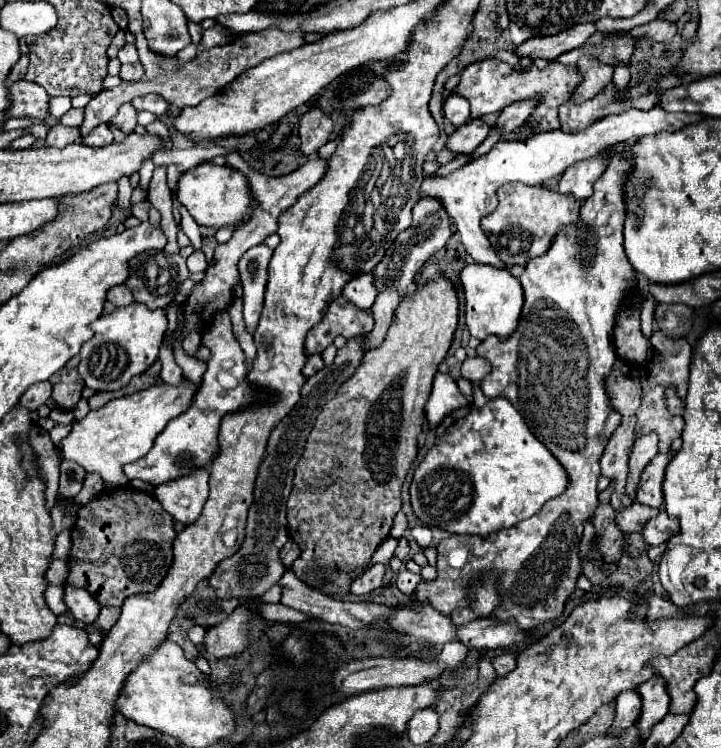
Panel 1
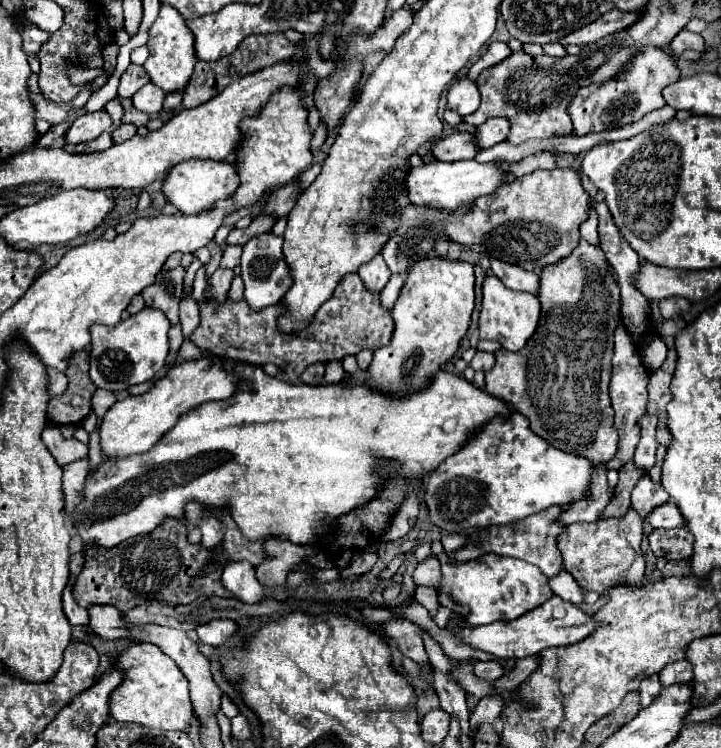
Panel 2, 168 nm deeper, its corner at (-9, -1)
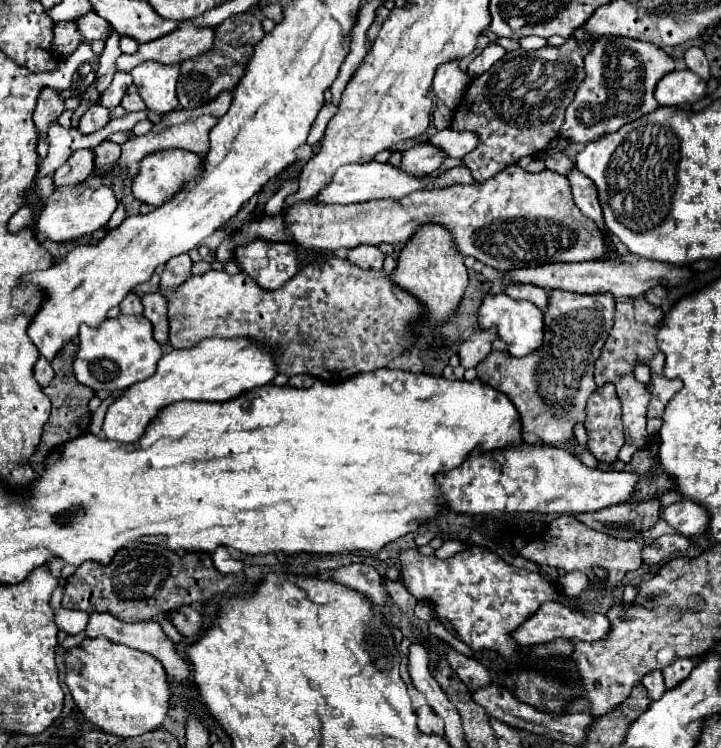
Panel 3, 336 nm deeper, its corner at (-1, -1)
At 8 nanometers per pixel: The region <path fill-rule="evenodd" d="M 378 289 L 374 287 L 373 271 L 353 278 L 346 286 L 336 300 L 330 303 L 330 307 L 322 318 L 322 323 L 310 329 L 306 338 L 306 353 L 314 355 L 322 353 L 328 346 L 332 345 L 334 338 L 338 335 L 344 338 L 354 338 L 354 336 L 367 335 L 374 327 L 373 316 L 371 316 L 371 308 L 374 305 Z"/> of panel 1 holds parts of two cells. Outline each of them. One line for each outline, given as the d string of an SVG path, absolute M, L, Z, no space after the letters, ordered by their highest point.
M373 271L353 278L352 281L344 286L341 293L350 305L369 312L378 294L378 289L374 287Z
M342 295L330 303L330 307L322 318L322 323L310 329L306 338L306 353L314 355L322 353L332 345L338 335L344 338L367 335L374 327L373 316L369 311L363 311L350 305Z

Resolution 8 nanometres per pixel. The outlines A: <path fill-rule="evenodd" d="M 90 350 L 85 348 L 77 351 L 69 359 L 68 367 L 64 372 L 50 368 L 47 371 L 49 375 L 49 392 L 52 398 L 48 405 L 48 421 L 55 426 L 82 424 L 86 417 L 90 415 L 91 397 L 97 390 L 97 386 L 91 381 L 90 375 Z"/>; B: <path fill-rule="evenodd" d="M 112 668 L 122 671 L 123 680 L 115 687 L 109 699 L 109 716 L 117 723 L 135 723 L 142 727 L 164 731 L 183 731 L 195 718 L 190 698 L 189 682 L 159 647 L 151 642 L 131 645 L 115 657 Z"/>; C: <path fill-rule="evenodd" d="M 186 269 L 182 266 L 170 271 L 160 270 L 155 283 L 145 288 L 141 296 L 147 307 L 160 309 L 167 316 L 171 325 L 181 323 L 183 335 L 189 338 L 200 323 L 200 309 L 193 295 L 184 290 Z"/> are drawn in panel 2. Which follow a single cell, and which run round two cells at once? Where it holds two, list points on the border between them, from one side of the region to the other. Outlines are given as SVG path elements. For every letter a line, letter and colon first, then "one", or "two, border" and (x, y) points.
A: two, border (64, 372), (67, 380), (66, 388), (61, 394), (52, 397)
B: one
C: two, border (183, 289), (178, 305), (180, 321)

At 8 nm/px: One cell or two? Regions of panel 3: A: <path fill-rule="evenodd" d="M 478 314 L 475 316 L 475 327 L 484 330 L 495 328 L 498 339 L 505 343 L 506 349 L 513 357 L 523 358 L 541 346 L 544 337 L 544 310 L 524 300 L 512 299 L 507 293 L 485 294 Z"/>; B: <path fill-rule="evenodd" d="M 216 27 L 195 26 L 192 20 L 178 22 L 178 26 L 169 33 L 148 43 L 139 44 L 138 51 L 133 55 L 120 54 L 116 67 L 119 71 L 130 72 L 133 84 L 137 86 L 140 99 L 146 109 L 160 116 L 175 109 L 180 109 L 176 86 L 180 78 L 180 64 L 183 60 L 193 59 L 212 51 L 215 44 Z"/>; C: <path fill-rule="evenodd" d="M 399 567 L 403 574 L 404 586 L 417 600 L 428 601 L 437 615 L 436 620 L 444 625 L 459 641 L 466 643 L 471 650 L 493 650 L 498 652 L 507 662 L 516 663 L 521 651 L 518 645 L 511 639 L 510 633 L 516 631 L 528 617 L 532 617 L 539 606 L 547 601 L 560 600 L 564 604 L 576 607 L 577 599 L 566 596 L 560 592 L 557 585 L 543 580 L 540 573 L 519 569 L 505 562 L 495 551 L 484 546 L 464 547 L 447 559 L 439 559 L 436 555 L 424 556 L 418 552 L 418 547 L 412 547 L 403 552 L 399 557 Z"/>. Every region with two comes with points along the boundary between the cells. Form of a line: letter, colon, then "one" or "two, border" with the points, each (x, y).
A: one
B: two, border (179, 64), (167, 64), (149, 59), (140, 62), (130, 72)
C: one

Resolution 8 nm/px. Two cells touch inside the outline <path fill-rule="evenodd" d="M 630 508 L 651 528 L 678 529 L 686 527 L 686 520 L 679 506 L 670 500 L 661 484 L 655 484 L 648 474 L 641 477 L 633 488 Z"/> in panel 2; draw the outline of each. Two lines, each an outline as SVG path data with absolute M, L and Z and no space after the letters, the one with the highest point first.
M648 474L641 477L633 488L631 494L632 505L630 508L635 510L637 514L644 520L657 507L664 505L670 500L669 494L665 491L661 484L655 484Z
M672 500L654 509L646 519L646 524L651 528L678 529L686 527L686 520L679 506Z

